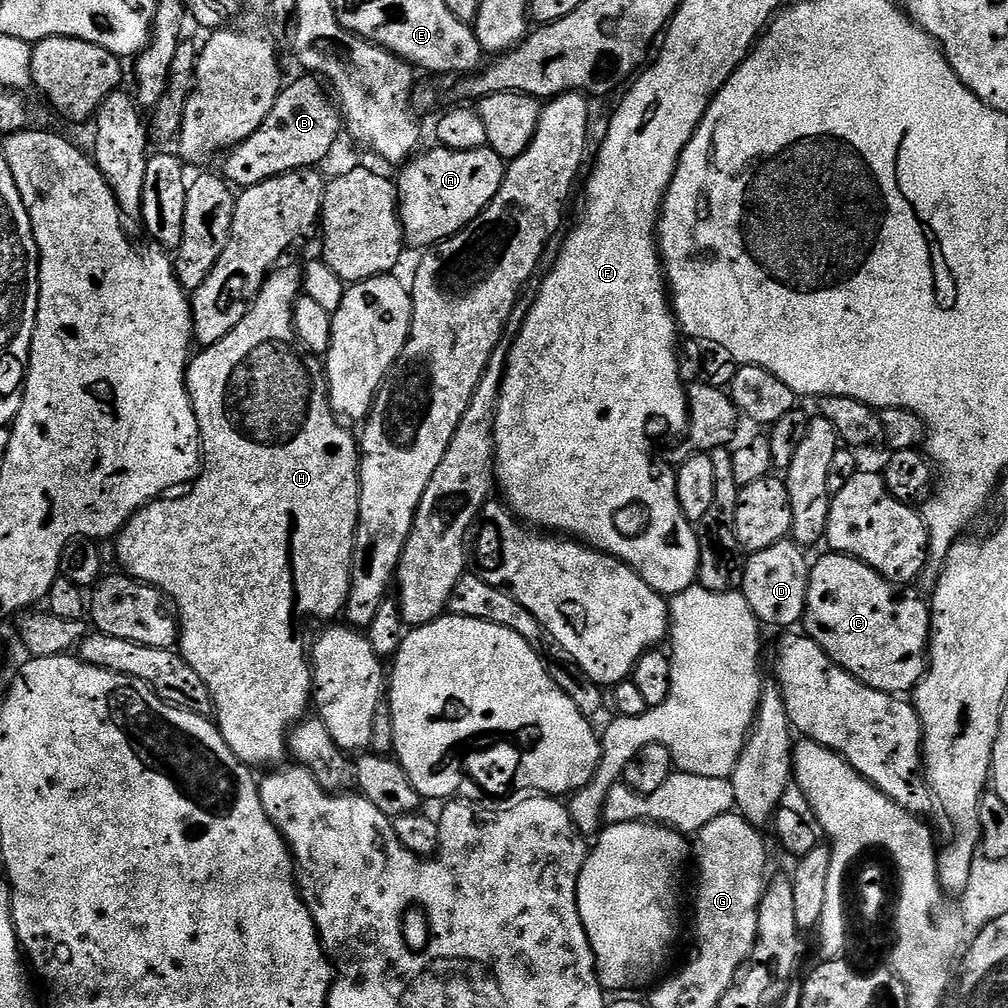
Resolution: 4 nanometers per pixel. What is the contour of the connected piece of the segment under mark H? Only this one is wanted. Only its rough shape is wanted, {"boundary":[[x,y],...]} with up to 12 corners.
{"boundary":[[302,272],[191,357],[202,471],[115,541],[246,765],[348,601],[358,440]]}

